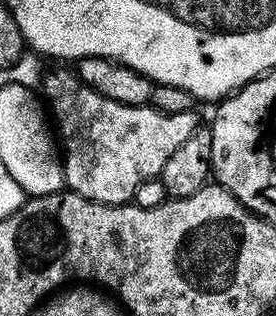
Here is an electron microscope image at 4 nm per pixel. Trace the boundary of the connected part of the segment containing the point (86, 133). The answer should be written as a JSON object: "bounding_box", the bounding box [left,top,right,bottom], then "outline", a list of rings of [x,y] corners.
{"bounding_box":[42,68,202,206],"outline":[[[72,68],[49,69],[42,79],[43,90],[43,101],[54,119],[58,142],[62,147],[65,187],[71,193],[81,194],[107,206],[131,203],[138,184],[151,178],[159,178],[162,168],[166,168],[166,160],[170,160],[170,156],[174,156],[174,151],[190,136],[194,136],[194,132],[202,125],[202,118],[199,118],[196,110],[163,114],[151,104],[127,106],[118,104],[118,100],[106,100],[106,96],[94,92],[94,88],[87,86]]]}

